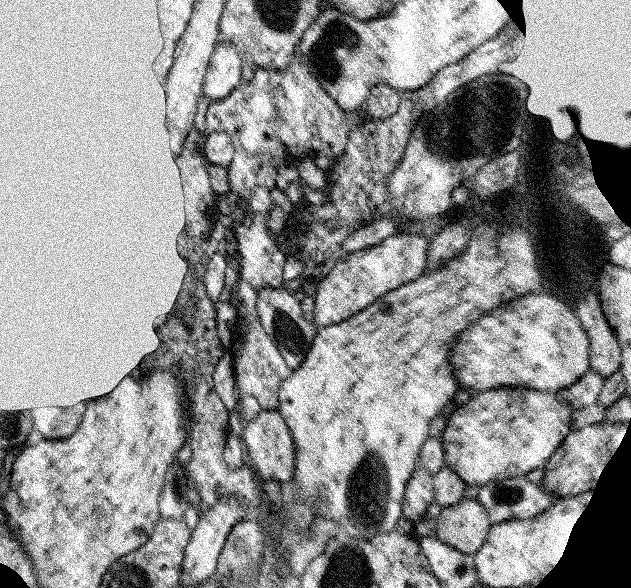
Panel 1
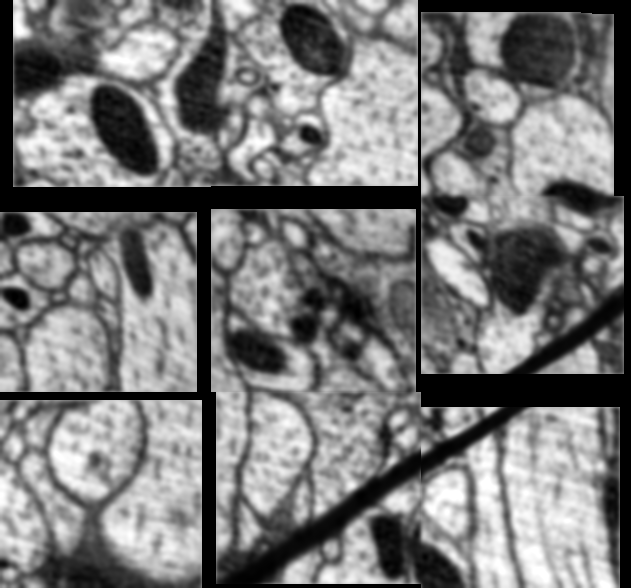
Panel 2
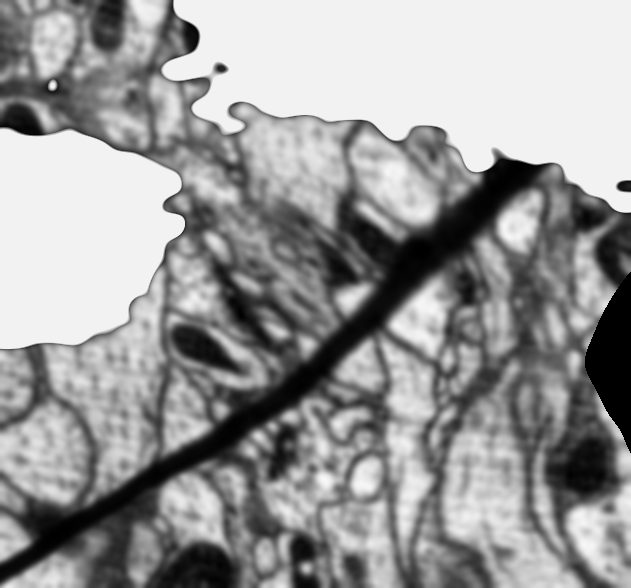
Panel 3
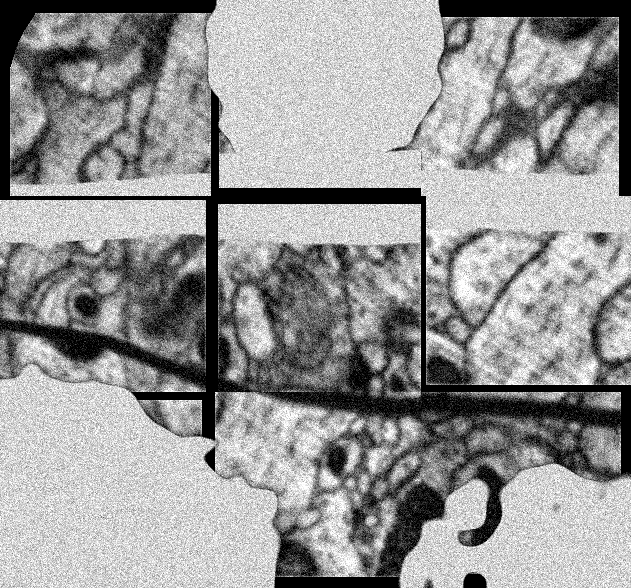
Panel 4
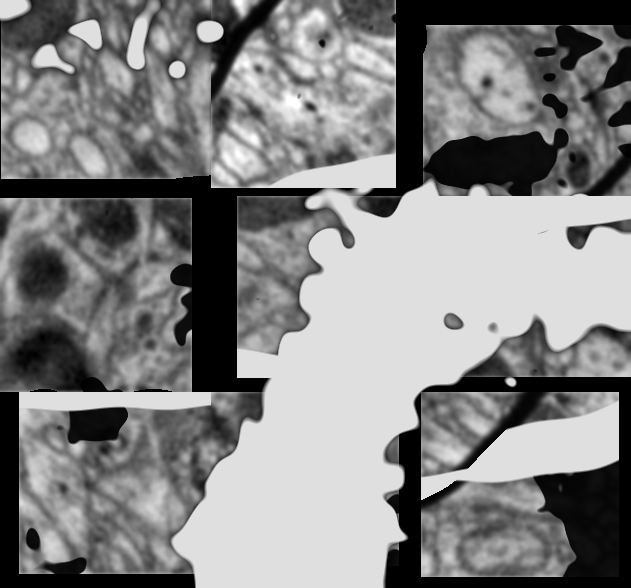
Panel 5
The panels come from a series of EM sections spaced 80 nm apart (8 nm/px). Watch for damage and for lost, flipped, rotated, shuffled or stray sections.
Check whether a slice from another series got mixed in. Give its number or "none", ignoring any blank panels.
5

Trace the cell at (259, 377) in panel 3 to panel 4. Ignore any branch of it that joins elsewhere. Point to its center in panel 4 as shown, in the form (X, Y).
(436, 357)

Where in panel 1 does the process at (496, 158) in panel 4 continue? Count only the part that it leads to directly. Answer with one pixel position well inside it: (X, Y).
(358, 279)

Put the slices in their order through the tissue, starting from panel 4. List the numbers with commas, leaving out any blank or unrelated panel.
4, 2, 1, 3

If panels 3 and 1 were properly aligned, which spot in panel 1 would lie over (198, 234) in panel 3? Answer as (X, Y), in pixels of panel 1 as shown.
(234, 406)

